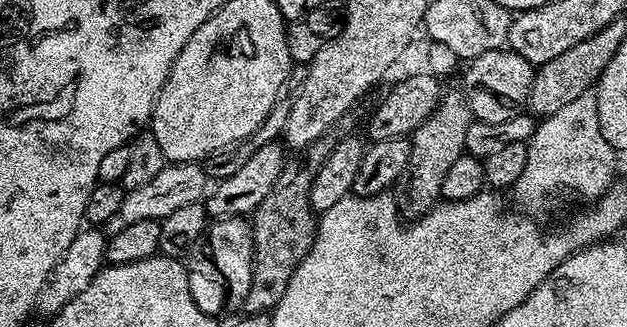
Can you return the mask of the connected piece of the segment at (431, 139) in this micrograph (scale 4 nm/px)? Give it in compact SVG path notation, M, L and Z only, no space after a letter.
M448 94L443 97L432 116L411 134L408 165L394 190L395 202L403 219L422 218L438 204L445 174L452 168L454 161L465 153L467 132L473 121L473 114L465 99Z

